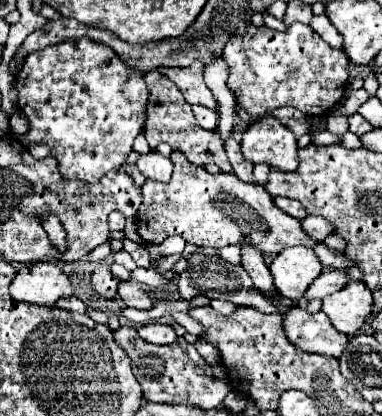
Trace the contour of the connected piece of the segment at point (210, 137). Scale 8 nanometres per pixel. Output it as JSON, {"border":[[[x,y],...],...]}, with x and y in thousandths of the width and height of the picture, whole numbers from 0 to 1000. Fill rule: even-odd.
{"border":[[[390,173],[380,178],[380,197],[390,207],[390,245],[385,245],[385,341],[395,356],[406,356],[421,341],[437,341],[448,356],[474,361],[495,389],[521,394],[521,399],[542,399],[547,389],[563,389],[576,409],[586,416],[607,416],[607,399],[594,380],[586,361],[586,344],[563,315],[531,313],[500,264],[500,250],[484,245],[479,226],[469,221],[469,212],[432,188],[427,178]]]}

